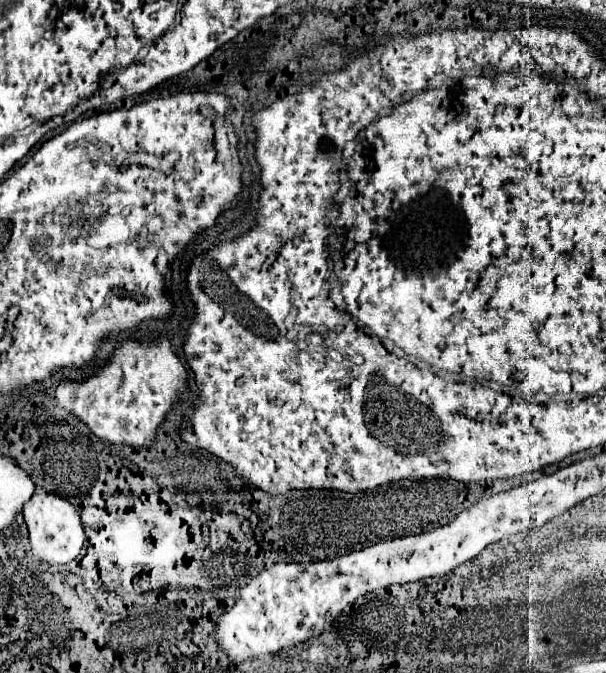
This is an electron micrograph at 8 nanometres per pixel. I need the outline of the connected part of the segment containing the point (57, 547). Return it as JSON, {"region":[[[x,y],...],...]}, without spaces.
{"region":[[[37,486],[27,506],[23,506],[23,518],[29,528],[31,552],[41,560],[49,564],[67,564],[75,560],[77,554],[81,552],[85,542],[85,532],[77,508],[67,498],[61,498],[53,492],[47,492],[43,486]]]}

